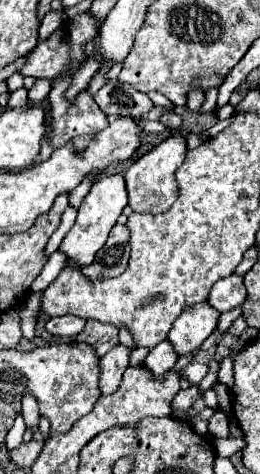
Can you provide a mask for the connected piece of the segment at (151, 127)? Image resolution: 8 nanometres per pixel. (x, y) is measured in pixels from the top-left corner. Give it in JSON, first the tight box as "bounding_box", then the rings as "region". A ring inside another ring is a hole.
{"bounding_box":[134,117,166,133],"region":[[[138,117],[138,119],[134,119],[134,121],[140,125],[142,133],[162,133],[162,131],[166,131],[166,127],[164,127],[160,121],[148,121],[148,119],[144,119],[144,117]]]}

